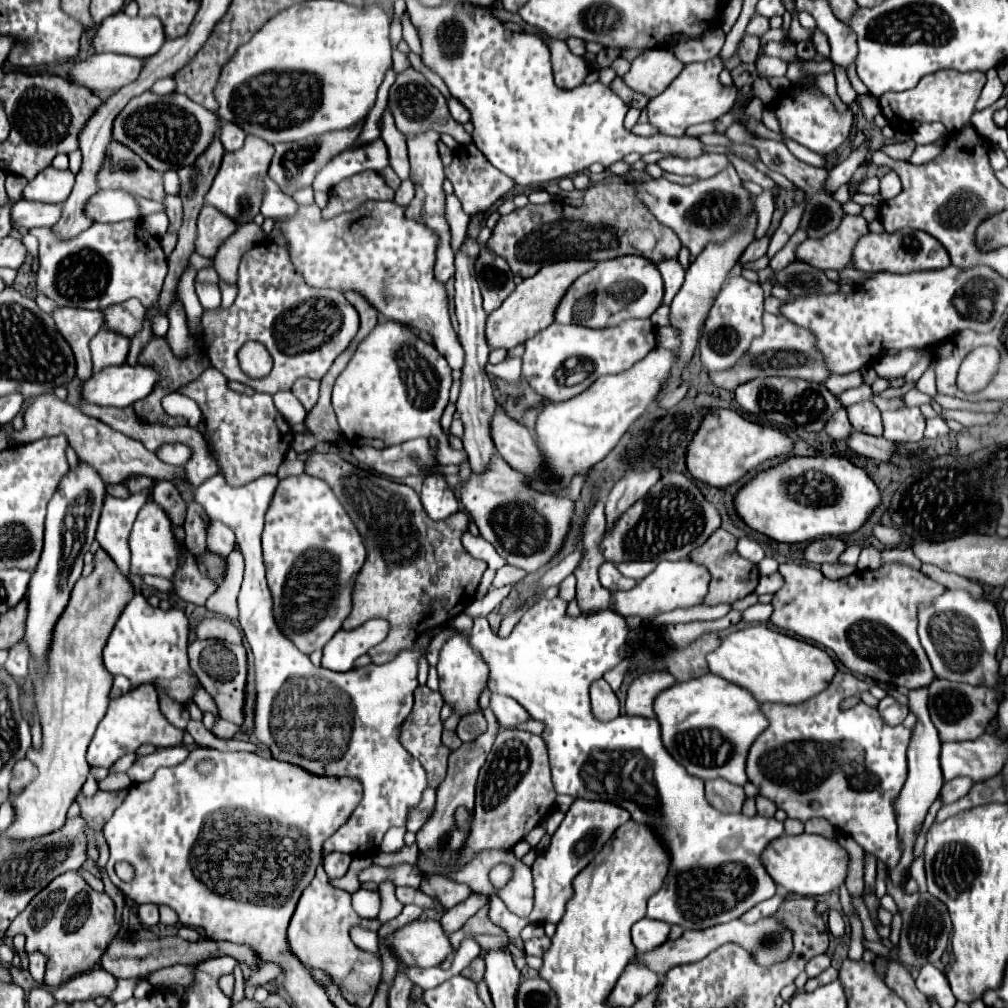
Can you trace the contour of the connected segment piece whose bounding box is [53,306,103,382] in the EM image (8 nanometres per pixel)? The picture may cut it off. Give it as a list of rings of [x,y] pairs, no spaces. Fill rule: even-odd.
[[[59,306],[53,312],[53,320],[55,320],[57,330],[69,342],[69,346],[75,354],[77,378],[81,382],[85,382],[93,374],[89,340],[103,328],[103,314],[97,310]]]

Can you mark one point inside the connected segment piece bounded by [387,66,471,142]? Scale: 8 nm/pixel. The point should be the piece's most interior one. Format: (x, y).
(417, 106)

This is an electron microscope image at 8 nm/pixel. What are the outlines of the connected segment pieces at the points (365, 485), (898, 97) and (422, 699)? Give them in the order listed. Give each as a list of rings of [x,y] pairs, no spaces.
[[[311,452],[305,460],[305,474],[321,478],[323,482],[329,484],[329,488],[337,494],[349,518],[355,522],[363,538],[363,544],[367,548],[367,560],[353,588],[353,612],[343,622],[343,628],[353,630],[371,618],[387,620],[389,634],[383,640],[385,656],[383,660],[379,660],[379,664],[391,662],[401,650],[411,650],[415,640],[423,632],[447,624],[475,600],[477,586],[481,582],[483,572],[487,570],[487,562],[473,558],[461,544],[461,534],[467,530],[467,524],[469,524],[469,516],[465,512],[451,514],[449,518],[439,520],[439,522],[431,520],[425,514],[421,498],[413,488],[399,484],[399,482],[391,482],[385,476],[373,474],[369,470],[357,468],[335,452],[329,452],[329,454]]]
[[[939,70],[921,78],[921,82],[905,92],[887,92],[879,98],[881,114],[887,118],[889,126],[901,132],[913,132],[923,122],[941,122],[949,132],[957,132],[965,122],[969,122],[975,102],[983,90],[983,72],[953,72]]]
[[[419,686],[415,690],[415,704],[411,714],[405,718],[405,722],[401,724],[401,732],[399,732],[399,742],[403,744],[403,748],[421,762],[421,766],[427,772],[427,782],[431,788],[439,788],[439,784],[445,778],[445,766],[447,766],[447,756],[449,750],[441,744],[441,718],[439,712],[443,708],[443,698],[439,692],[429,690],[427,686]]]

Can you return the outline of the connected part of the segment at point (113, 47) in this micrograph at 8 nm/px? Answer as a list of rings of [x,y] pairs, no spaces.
[[[123,12],[113,14],[95,30],[91,46],[97,54],[115,52],[135,58],[149,58],[165,42],[163,24],[159,18],[129,18]]]

